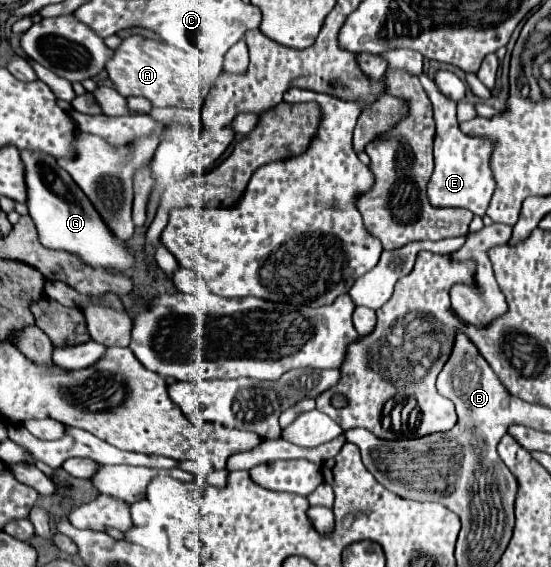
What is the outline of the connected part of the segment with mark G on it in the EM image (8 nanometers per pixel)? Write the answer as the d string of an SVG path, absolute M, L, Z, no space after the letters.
M28 149L20 151L20 157L24 165L26 205L30 209L30 217L36 223L42 245L46 245L48 249L76 253L84 263L92 267L104 267L122 273L134 265L134 255L126 251L126 243L118 241L110 233L110 229L102 223L100 215L94 211L82 189L62 167L58 167L54 157Z

